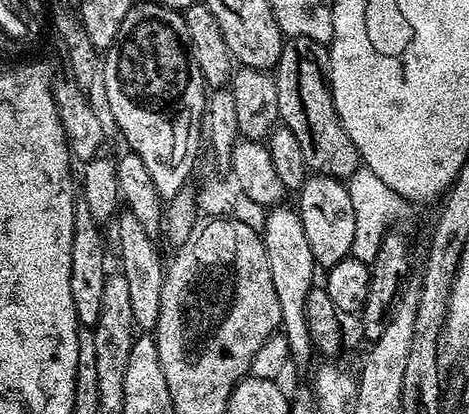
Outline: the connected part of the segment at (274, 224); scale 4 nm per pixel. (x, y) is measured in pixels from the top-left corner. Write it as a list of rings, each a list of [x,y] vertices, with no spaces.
[[[278,204],[268,211],[263,237],[267,248],[267,264],[271,264],[271,284],[275,284],[275,296],[279,296],[281,313],[280,333],[287,336],[287,348],[292,361],[309,362],[315,358],[311,332],[307,328],[307,292],[315,285],[313,278],[319,273],[317,261],[311,256],[307,235],[303,232],[303,220],[289,204]]]

